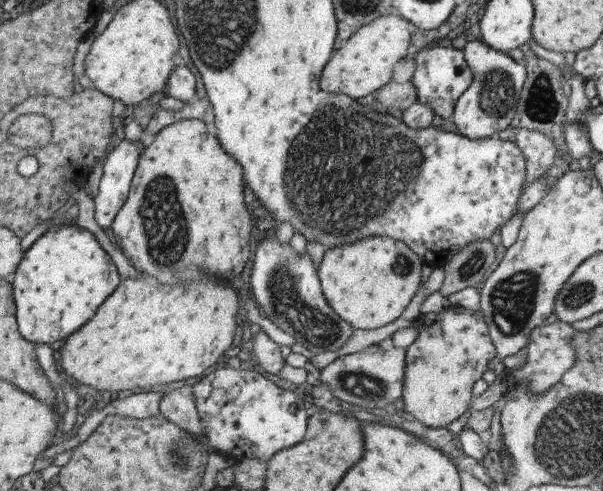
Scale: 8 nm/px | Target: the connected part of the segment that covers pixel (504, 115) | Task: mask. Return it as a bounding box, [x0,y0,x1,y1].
[451,38,528,140]

